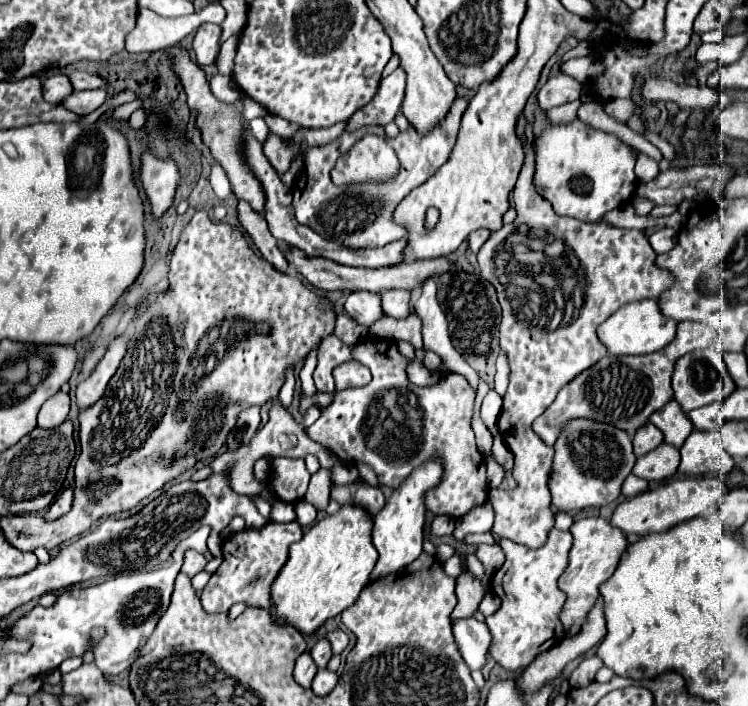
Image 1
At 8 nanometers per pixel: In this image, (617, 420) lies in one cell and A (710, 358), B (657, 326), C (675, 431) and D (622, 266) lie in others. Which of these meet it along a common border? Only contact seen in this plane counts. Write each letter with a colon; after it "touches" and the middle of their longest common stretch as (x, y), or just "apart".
A: touches (674, 367)
B: touches (647, 353)
C: touches (660, 409)
D: touches (553, 401)

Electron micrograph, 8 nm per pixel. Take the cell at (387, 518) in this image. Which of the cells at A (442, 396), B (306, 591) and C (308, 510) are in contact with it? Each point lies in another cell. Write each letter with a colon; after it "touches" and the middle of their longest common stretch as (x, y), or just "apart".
A: touches (435, 486)
B: touches (374, 546)
C: apart

